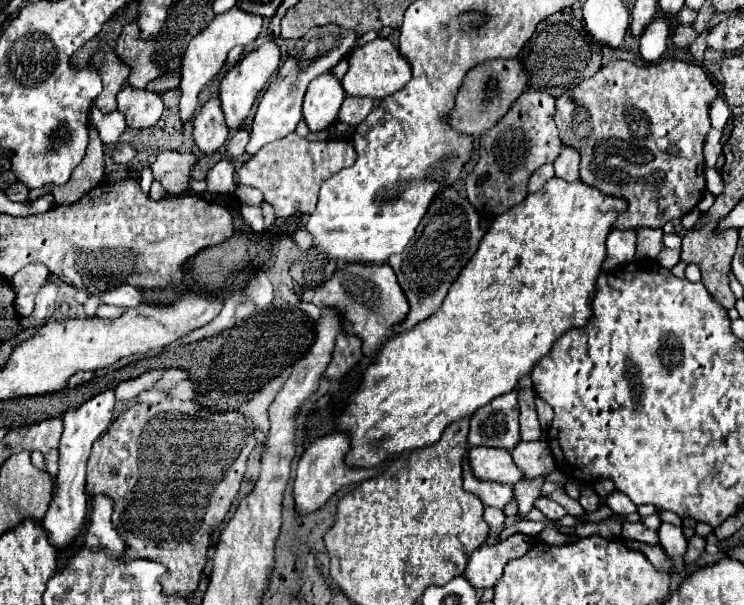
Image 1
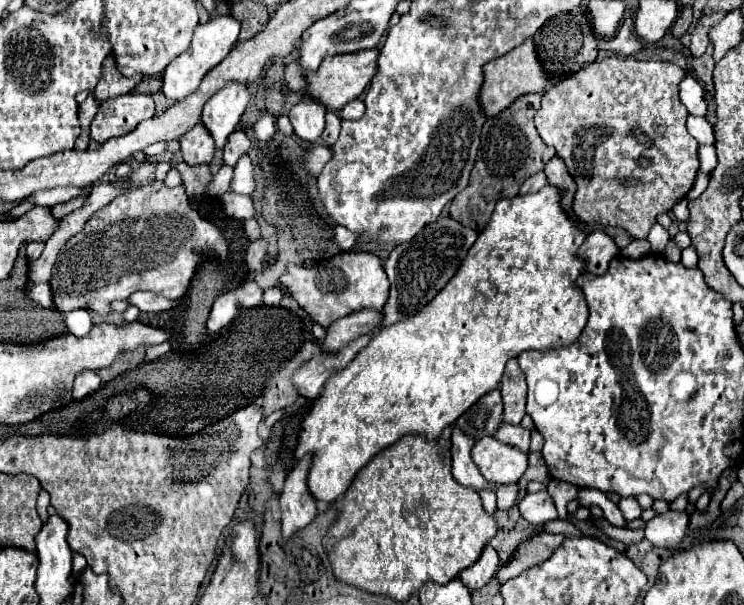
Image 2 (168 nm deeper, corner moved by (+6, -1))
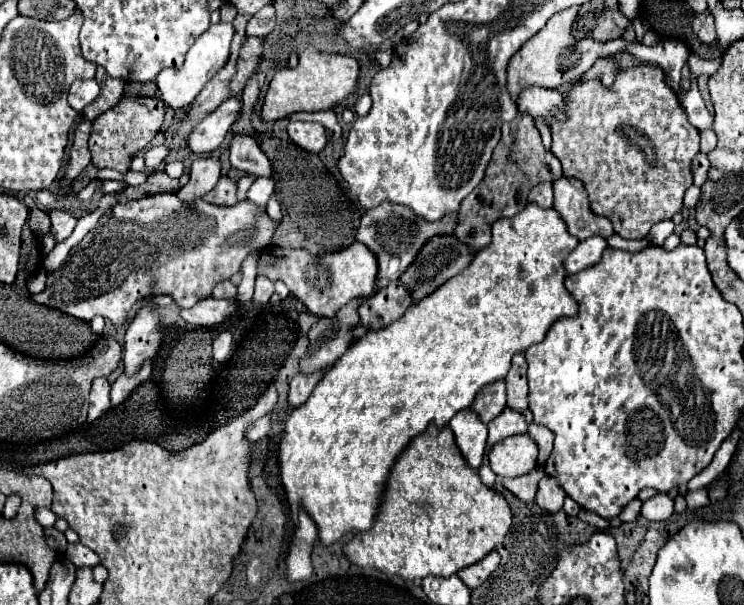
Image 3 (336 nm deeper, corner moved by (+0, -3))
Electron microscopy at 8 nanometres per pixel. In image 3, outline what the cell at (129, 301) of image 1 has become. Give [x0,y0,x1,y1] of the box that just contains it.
[182,299,236,327]

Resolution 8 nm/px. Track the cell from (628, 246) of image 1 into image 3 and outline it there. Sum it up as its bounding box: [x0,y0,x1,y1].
[564,237,606,275]

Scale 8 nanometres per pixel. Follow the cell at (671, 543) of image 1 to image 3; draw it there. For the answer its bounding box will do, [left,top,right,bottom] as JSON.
[688,487,708,509]

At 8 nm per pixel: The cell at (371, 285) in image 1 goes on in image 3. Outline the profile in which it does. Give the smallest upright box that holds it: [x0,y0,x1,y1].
[258,243,378,317]

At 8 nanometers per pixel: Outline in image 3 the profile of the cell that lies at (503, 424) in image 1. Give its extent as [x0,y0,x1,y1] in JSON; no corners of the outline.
[472,379,506,423]

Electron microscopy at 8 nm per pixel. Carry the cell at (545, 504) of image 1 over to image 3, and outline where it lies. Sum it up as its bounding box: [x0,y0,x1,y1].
[536,475,566,511]

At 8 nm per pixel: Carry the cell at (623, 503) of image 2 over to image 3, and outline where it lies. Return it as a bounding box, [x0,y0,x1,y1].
[642,493,674,521]

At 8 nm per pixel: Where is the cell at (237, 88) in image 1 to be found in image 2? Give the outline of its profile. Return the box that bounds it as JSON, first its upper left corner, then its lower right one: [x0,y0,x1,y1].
[202,81,250,150]

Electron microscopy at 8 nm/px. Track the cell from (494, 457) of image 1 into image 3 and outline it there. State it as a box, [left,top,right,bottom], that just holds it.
[490,433,538,477]

